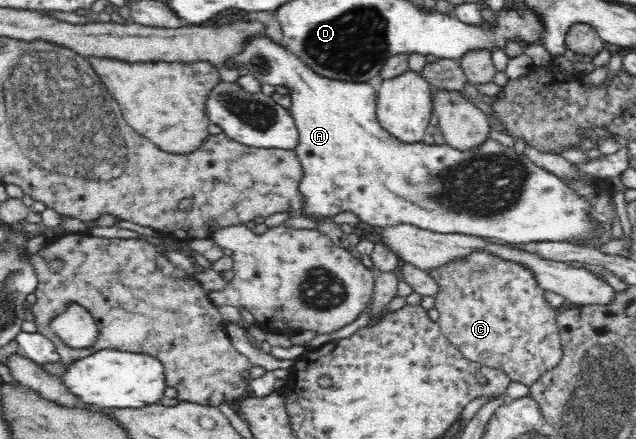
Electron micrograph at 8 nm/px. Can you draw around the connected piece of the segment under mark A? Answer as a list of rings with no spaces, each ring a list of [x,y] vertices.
[[[257,33],[257,35],[249,35],[244,39],[243,49],[239,55],[234,56],[236,66],[240,75],[250,73],[261,84],[268,83],[274,87],[286,87],[289,91],[289,99],[291,100],[288,108],[289,114],[294,119],[297,131],[299,132],[299,143],[294,153],[298,156],[302,165],[304,176],[300,181],[300,192],[304,197],[304,208],[301,209],[309,215],[322,215],[331,218],[334,215],[339,215],[343,211],[354,213],[359,221],[366,223],[372,227],[386,228],[401,224],[417,226],[417,228],[429,230],[433,233],[461,233],[468,236],[477,236],[487,238],[509,245],[526,244],[529,242],[540,241],[579,241],[591,235],[593,226],[589,222],[589,202],[575,194],[575,190],[571,186],[567,186],[560,177],[551,174],[549,171],[537,166],[528,156],[518,154],[514,146],[507,147],[502,145],[497,140],[487,137],[485,141],[477,148],[472,148],[466,151],[460,151],[449,146],[447,143],[443,145],[427,145],[424,142],[415,142],[413,144],[405,143],[385,131],[379,123],[376,116],[376,91],[368,82],[355,83],[353,81],[339,81],[337,79],[329,79],[319,75],[312,67],[309,67],[300,57],[297,57],[289,48],[269,39],[266,34]]]

